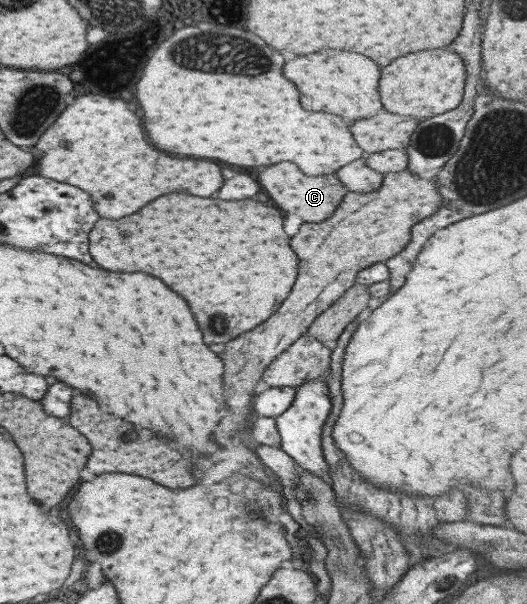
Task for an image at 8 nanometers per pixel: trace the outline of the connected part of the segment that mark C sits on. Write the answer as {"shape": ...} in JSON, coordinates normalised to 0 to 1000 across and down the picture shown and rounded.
{"shape":[[[528,270],[528,273],[505,276],[501,283],[490,286],[486,296],[490,296],[493,310],[509,320],[509,326],[535,349],[573,356],[573,366],[584,366],[584,369],[603,369],[603,366],[615,366],[619,359],[626,359],[630,349],[638,346],[638,339],[645,336],[649,323],[657,320],[657,313],[645,306],[645,300],[634,290],[581,293],[554,270]]]}

